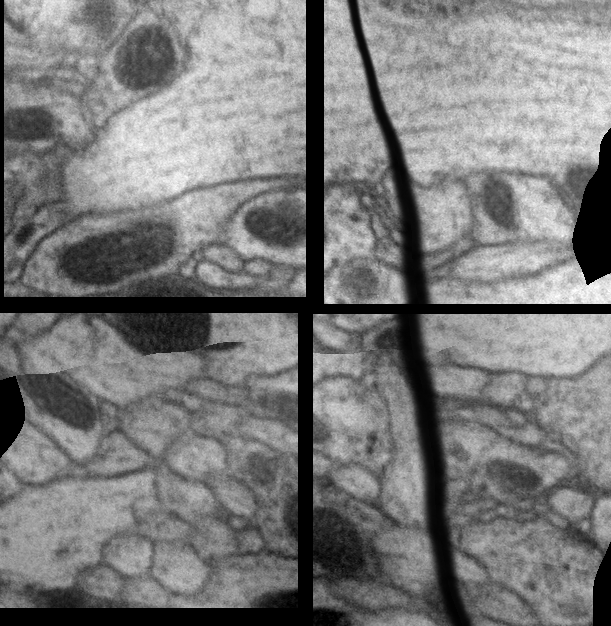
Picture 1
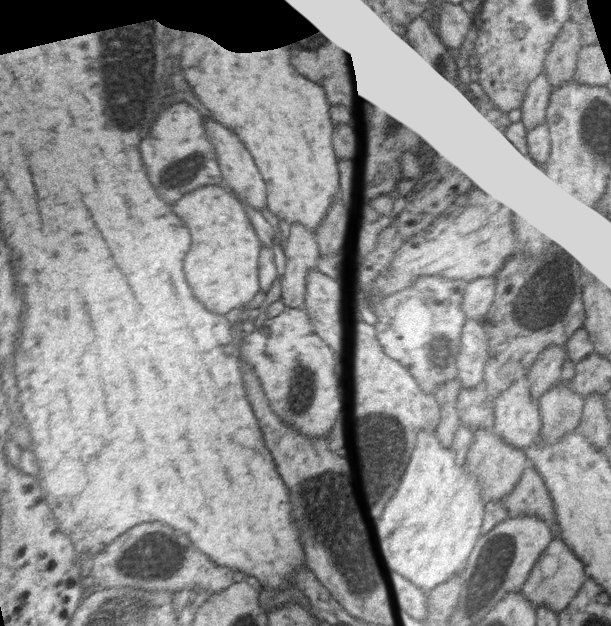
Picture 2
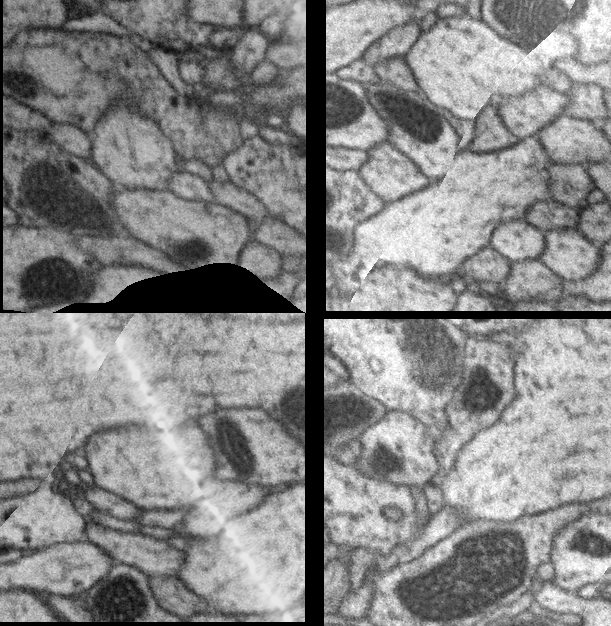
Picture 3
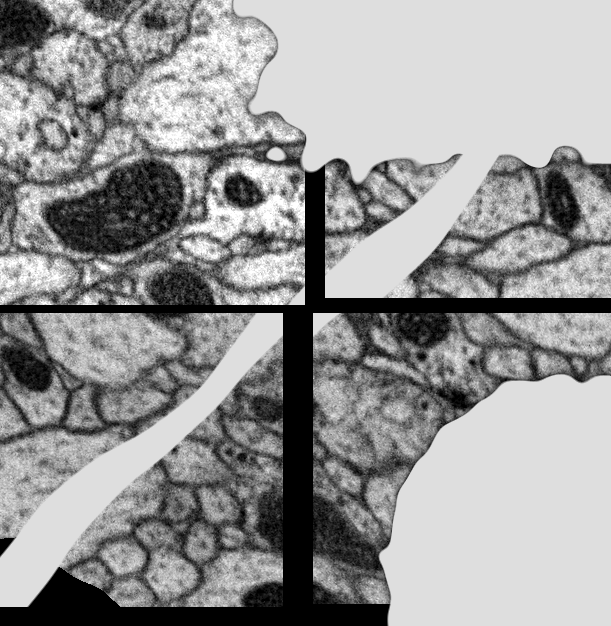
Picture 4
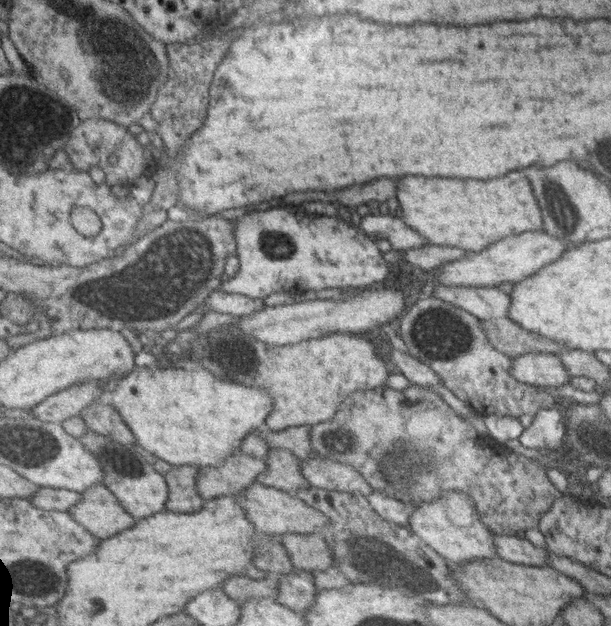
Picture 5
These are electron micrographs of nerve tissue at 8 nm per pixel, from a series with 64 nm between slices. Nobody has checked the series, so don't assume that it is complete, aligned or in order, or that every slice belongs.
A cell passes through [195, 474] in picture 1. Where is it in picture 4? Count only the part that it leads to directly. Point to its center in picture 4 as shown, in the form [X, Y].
[188, 462]

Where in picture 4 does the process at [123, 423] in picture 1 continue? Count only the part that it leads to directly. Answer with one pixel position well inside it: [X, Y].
[119, 407]

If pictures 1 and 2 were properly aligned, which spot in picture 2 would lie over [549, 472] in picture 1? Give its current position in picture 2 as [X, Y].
[430, 49]

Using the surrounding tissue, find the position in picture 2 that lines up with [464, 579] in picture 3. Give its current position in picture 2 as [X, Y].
[342, 535]

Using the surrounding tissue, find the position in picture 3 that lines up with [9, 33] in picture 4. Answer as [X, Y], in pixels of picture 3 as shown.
[345, 425]

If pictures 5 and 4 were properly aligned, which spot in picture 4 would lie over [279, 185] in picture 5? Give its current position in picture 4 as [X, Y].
[252, 131]

